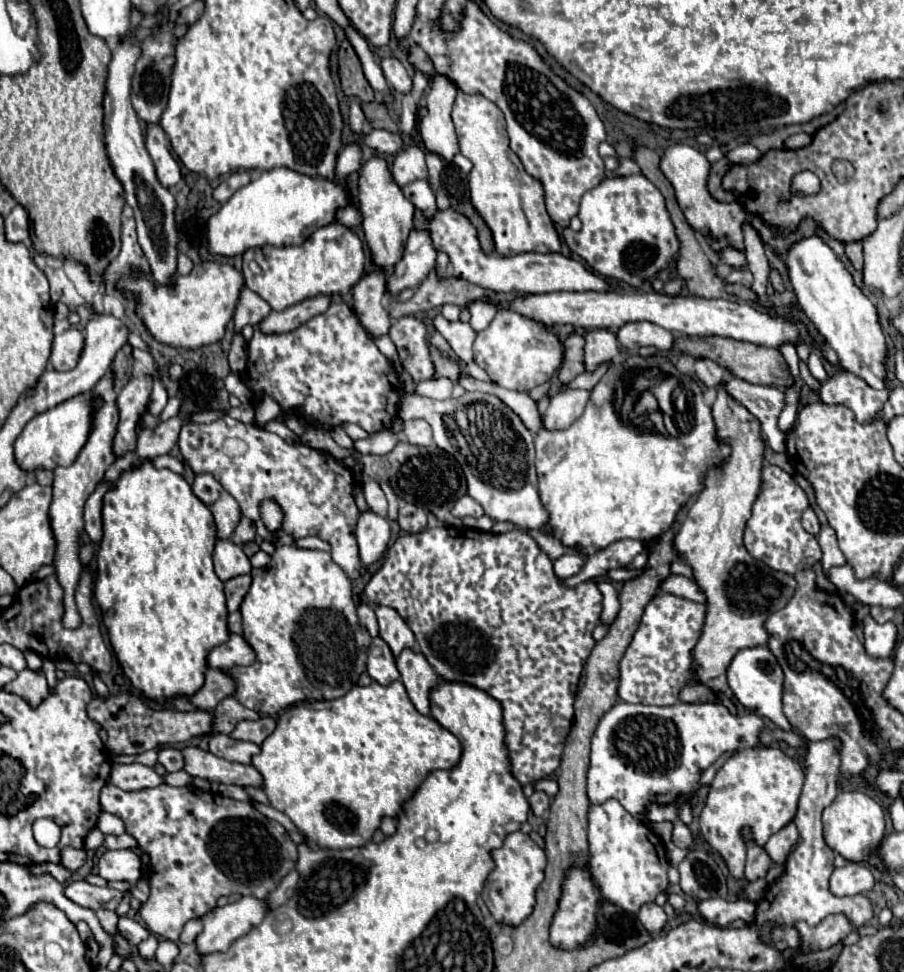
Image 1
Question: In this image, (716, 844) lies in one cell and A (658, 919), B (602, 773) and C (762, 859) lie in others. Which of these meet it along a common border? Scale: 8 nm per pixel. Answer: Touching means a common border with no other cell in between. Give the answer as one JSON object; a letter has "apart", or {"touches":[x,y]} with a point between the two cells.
{"A":"apart","B":{"touches":[745,748]},"C":{"touches":[745,860]}}

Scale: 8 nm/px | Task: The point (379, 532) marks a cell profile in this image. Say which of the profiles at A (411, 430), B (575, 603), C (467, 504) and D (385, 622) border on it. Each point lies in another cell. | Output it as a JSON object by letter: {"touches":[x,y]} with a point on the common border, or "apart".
{"A":"apart","B":{"touches":[388,546]},"C":"apart","D":"apart"}

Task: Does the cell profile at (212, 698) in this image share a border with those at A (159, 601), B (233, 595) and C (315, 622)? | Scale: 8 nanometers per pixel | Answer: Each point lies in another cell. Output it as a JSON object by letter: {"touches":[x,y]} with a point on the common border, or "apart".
{"A":{"touches":[201,686]},"B":"apart","C":{"touches":[235,681]}}

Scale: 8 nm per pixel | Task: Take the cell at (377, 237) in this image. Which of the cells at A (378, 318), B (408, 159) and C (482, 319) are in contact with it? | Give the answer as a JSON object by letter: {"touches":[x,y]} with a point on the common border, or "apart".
{"A":{"touches":[380,266]},"B":{"touches":[393,176]},"C":"apart"}

